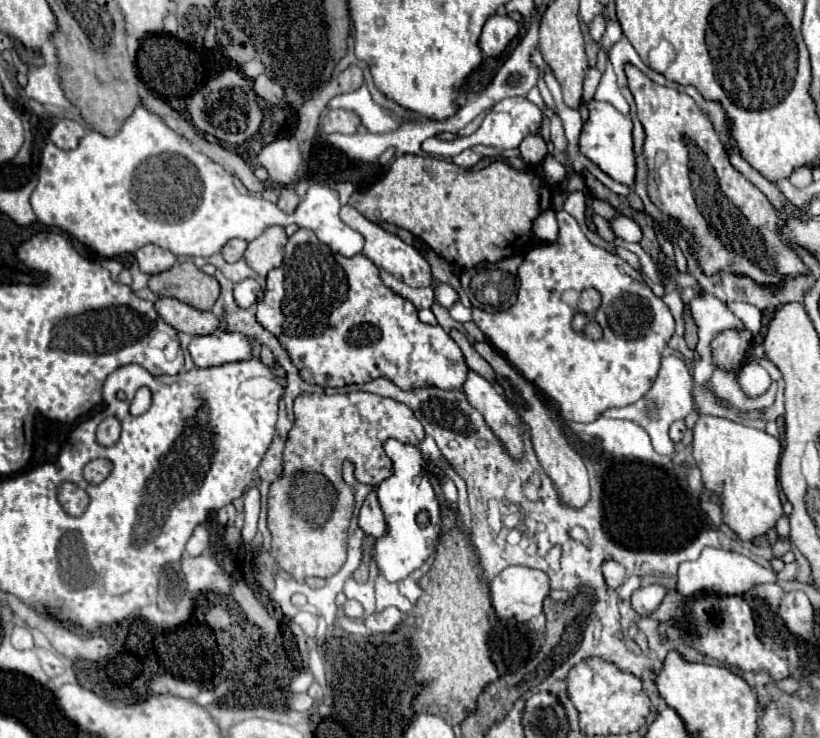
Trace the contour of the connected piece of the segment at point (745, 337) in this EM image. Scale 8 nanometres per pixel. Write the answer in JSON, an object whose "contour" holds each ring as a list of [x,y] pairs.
{"contour":[[[746,329],[744,331],[726,331],[718,335],[712,343],[714,363],[718,367],[724,367],[736,373],[740,369],[740,363],[746,357],[746,351],[750,349],[750,341],[752,341],[752,333]]]}

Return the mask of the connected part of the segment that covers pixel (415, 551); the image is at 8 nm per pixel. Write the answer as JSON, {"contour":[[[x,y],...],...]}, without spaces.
{"contour":[[[388,439],[384,443],[384,451],[394,463],[394,473],[378,485],[378,501],[388,523],[388,533],[376,541],[374,559],[380,567],[380,573],[388,581],[402,581],[406,575],[418,569],[438,545],[442,529],[440,501],[436,499],[434,487],[424,473],[428,461],[420,455],[416,447],[402,445],[396,439]]]}

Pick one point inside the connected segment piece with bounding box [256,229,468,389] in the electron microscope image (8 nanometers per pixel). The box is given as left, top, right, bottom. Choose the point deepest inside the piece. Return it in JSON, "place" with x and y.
{"place":[341,325]}

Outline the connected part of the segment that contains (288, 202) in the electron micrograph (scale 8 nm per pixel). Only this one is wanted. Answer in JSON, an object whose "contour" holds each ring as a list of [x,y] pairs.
{"contour":[[[282,187],[280,189],[280,195],[278,195],[278,207],[284,211],[284,213],[294,213],[296,207],[300,203],[300,197],[294,193],[292,187]]]}

